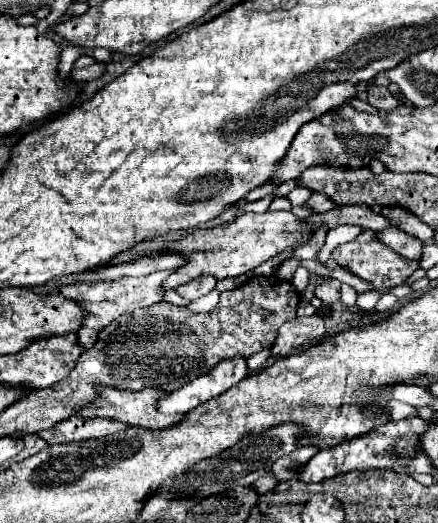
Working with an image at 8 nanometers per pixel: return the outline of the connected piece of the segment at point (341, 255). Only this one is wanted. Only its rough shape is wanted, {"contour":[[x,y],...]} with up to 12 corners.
{"contour":[[366,229],[332,253],[380,295],[420,267]]}

